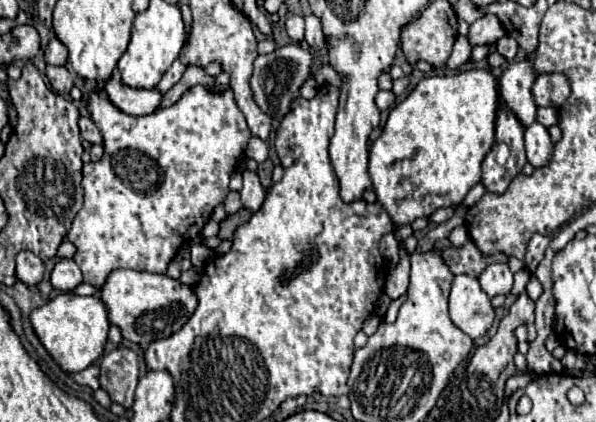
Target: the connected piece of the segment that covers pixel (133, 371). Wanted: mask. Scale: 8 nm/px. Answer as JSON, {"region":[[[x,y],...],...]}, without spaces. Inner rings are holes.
{"region":[[[129,347],[111,349],[109,353],[105,353],[101,357],[101,377],[99,379],[101,379],[101,387],[111,395],[111,399],[115,403],[121,405],[121,399],[133,401],[135,387],[137,387],[137,381],[139,381],[139,355]]]}

